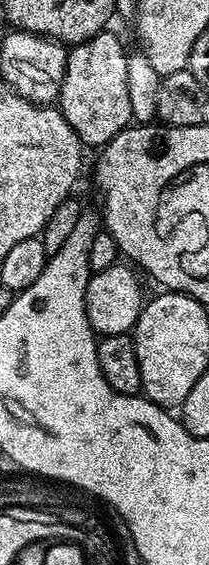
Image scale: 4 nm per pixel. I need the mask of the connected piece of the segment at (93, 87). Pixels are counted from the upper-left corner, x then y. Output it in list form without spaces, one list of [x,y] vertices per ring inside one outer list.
[[[102,31],[83,43],[72,46],[69,49],[67,67],[63,75],[59,108],[61,114],[67,119],[71,131],[75,131],[75,135],[79,135],[82,146],[85,147],[89,147],[89,145],[104,147],[111,139],[115,139],[115,135],[119,135],[119,131],[128,129],[133,121],[131,95],[127,95],[127,59],[129,53],[121,46],[120,39],[109,32]]]

